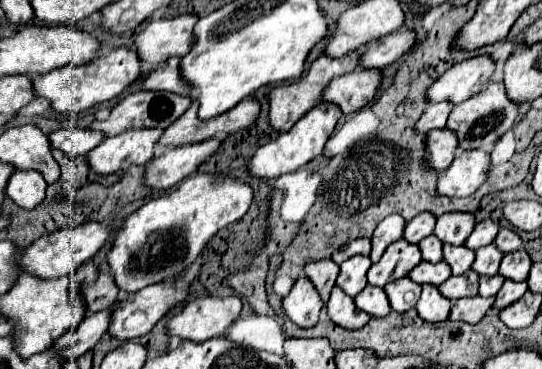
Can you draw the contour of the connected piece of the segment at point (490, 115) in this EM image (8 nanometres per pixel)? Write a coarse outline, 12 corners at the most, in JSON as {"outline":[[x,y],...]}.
{"outline":[[503,83],[455,105],[459,149],[487,149],[519,121]]}

